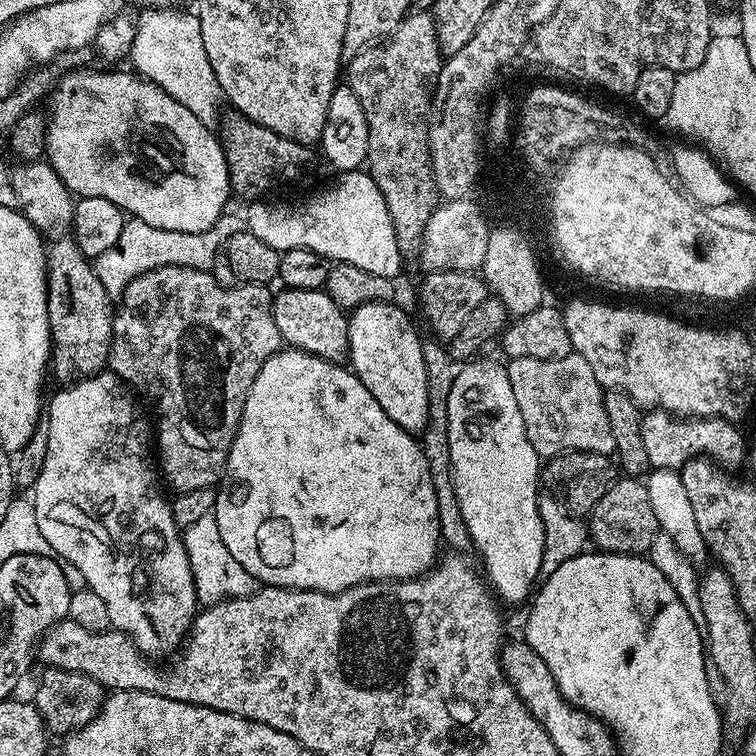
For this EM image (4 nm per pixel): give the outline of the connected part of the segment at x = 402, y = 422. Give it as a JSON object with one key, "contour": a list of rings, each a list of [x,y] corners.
{"contour":[[[375,300],[351,309],[347,317],[349,352],[347,363],[356,377],[374,394],[374,402],[402,430],[419,434],[426,426],[428,395],[426,394],[426,364],[422,359],[425,341],[416,333],[412,320],[396,302]]]}

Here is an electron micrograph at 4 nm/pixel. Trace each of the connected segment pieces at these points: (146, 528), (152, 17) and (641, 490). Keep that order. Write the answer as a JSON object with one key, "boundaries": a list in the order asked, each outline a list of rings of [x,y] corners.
{"boundaries":[[[[105,370],[103,372],[98,372],[94,376],[88,376],[85,380],[77,380],[71,386],[64,386],[60,393],[53,398],[52,401],[47,401],[46,404],[46,419],[49,424],[49,442],[47,443],[46,449],[46,460],[42,465],[41,474],[38,475],[37,482],[34,487],[34,493],[36,497],[31,497],[30,503],[32,509],[36,511],[36,517],[38,518],[38,530],[42,530],[42,538],[46,538],[46,542],[50,542],[53,553],[60,560],[65,560],[66,562],[74,562],[74,566],[78,566],[78,570],[82,570],[82,578],[86,578],[88,587],[90,590],[94,590],[94,594],[98,594],[98,598],[102,598],[102,602],[106,602],[106,610],[110,613],[110,622],[112,623],[112,628],[117,632],[125,632],[133,642],[138,646],[138,650],[144,653],[145,656],[149,658],[160,658],[156,656],[168,656],[171,657],[173,653],[177,651],[183,645],[186,637],[189,635],[190,629],[192,627],[192,621],[196,618],[196,613],[198,611],[198,601],[196,599],[196,591],[194,590],[194,574],[190,570],[190,562],[188,561],[188,555],[184,549],[184,538],[181,532],[181,529],[177,528],[176,523],[174,522],[174,514],[172,513],[172,505],[170,503],[169,497],[164,497],[160,493],[160,484],[161,481],[158,479],[157,473],[154,471],[154,464],[148,461],[148,444],[150,448],[150,420],[143,416],[142,413],[136,409],[136,404],[132,401],[132,396],[134,397],[133,389],[129,388],[115,372],[111,370]]],[[[143,9],[137,15],[134,43],[131,46],[129,61],[131,67],[145,80],[156,84],[172,99],[186,106],[204,125],[213,127],[220,118],[220,104],[222,93],[214,78],[213,67],[206,57],[205,46],[202,41],[201,20],[194,12],[188,14],[173,9]]],[[[636,478],[623,479],[613,482],[606,494],[598,498],[586,520],[588,532],[599,551],[644,554],[660,532],[658,518],[654,518],[654,506],[650,506],[650,494],[646,494],[644,483]]]]}

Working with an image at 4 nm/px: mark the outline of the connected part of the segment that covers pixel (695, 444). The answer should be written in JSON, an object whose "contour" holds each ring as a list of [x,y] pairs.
{"contour":[[[652,410],[642,419],[642,442],[646,445],[646,458],[652,468],[681,469],[688,460],[707,458],[720,465],[725,470],[736,470],[744,460],[744,436],[737,425],[730,420],[723,420],[720,416],[706,416],[703,418],[681,418],[673,416],[663,410]]]}

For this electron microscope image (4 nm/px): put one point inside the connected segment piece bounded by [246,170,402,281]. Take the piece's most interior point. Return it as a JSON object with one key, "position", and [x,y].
{"position":[349,223]}

